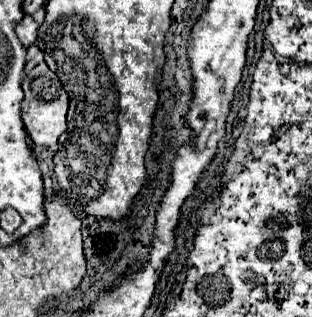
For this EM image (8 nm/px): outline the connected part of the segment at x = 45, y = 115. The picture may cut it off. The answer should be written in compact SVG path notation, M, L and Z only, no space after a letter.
M39 62L23 80L21 84L23 92L25 92L25 98L23 98L23 124L25 124L25 130L31 138L31 142L35 146L45 146L45 148L51 148L57 144L57 138L65 132L67 128L67 122L65 122L65 116L67 116L67 106L69 106L69 98L67 98L67 92L65 88L61 86L59 78L49 70L49 66L45 62Z

